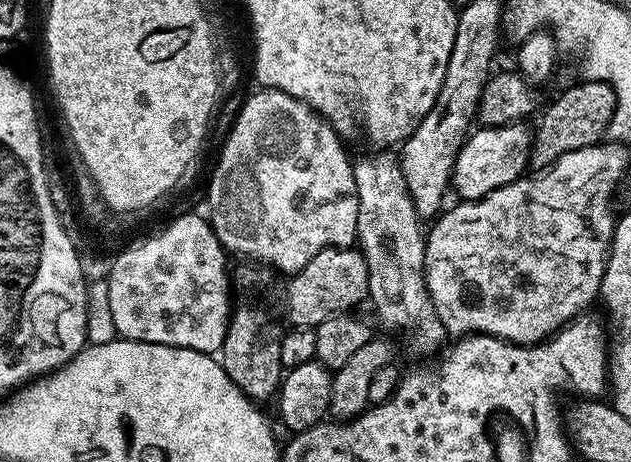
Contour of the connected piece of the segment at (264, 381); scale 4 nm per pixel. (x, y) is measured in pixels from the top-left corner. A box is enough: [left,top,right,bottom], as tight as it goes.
[222,264,286,404]

